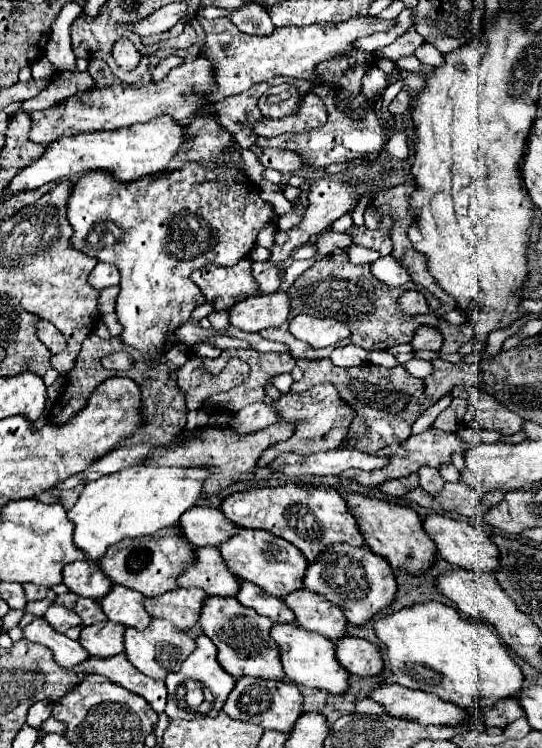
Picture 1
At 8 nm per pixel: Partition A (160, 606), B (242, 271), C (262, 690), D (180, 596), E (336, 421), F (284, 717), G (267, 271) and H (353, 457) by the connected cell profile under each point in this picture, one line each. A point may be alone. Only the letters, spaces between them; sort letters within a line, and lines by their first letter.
A D
B
C F
E
G
H

